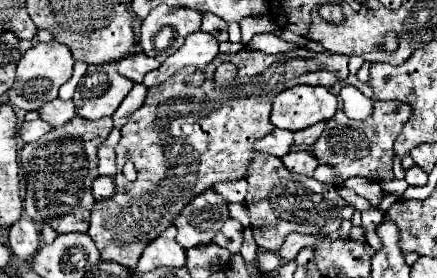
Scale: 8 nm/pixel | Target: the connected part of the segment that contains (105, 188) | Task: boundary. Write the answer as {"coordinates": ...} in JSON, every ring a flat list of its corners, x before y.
{"coordinates":[[99,176,92,184,92,194,96,201,109,198,114,192,114,180,108,176]]}

